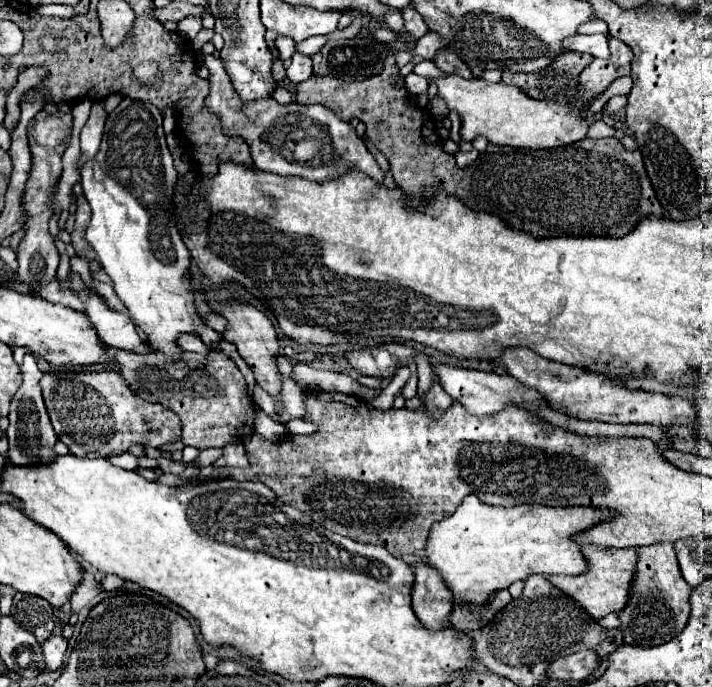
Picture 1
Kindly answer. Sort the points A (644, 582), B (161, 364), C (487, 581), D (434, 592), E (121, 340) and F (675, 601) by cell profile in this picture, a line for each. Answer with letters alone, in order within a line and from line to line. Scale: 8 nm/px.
A F
B
C
D
E

